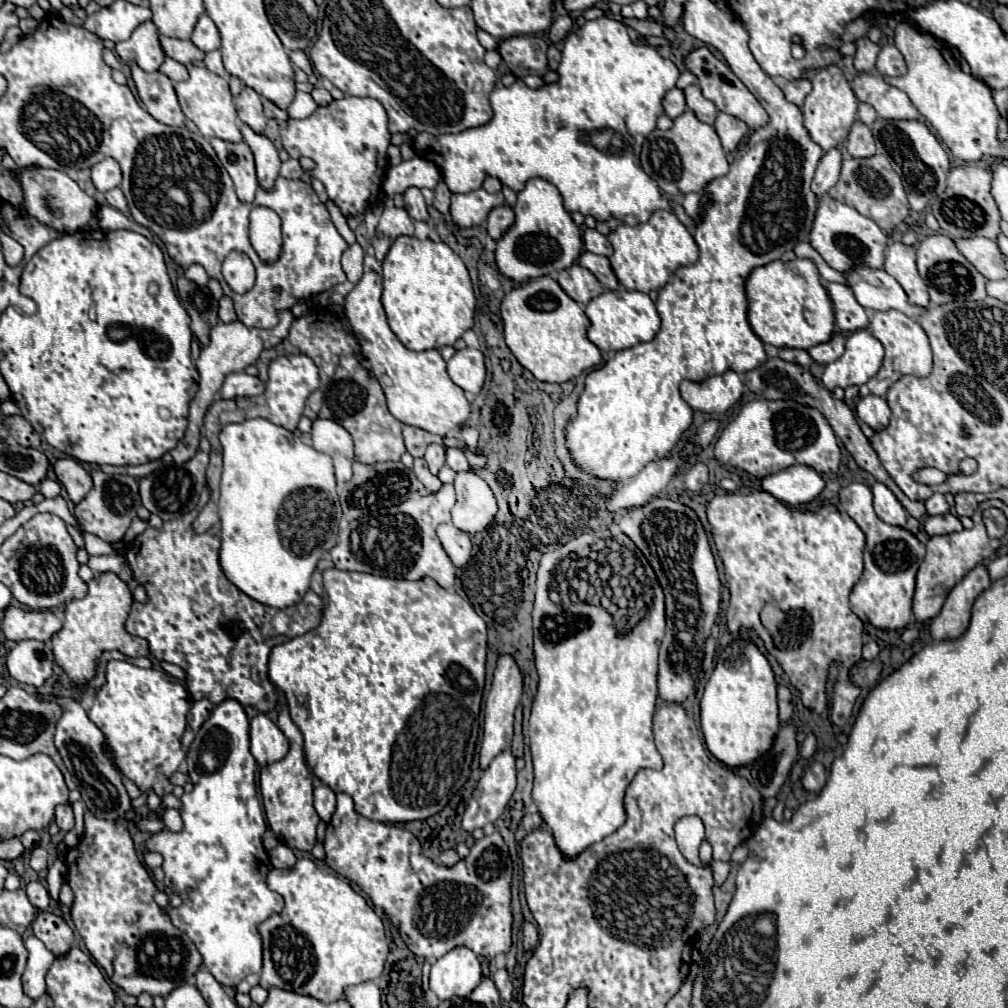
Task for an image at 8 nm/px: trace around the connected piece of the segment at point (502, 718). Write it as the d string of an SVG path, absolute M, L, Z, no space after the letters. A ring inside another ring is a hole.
M500 656L490 694L486 698L484 708L484 736L482 736L482 748L480 748L480 768L486 770L488 764L504 750L510 748L512 742L512 722L514 722L514 710L518 706L522 694L522 674L516 666L516 662L510 656Z

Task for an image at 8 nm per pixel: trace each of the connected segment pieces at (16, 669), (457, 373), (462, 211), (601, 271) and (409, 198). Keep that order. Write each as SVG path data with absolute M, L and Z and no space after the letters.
M22 640L10 650L6 666L14 680L40 688L52 676L54 656L48 644L38 640Z
M476 348L458 350L448 362L448 376L462 390L478 394L482 390L484 376L486 376L482 352Z
M484 188L466 192L466 194L452 194L452 206L450 206L450 214L452 220L462 226L476 226L480 222L484 222L488 218L488 212L496 206L504 206L504 196L502 192L486 192Z
M584 252L578 260L580 266L588 268L608 290L616 290L620 286L612 266L610 266L610 260L606 256L598 256L598 254L592 254L592 252Z
M408 188L404 192L404 208L408 210L412 220L428 220L426 202L424 202L424 198L422 198L418 188Z

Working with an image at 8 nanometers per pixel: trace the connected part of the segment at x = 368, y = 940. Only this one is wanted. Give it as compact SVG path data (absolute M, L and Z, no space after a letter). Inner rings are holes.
M300 858L290 870L270 870L270 890L284 896L286 906L280 914L270 916L260 924L260 936L264 944L264 966L262 966L262 988L282 988L296 994L312 996L320 1002L336 1002L344 998L344 988L366 980L374 980L382 974L388 956L388 942L384 924L368 902L352 890L352 886L332 874L322 872L310 858Z

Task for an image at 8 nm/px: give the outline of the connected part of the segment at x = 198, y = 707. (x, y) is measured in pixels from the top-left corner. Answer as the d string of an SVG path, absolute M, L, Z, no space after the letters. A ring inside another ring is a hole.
M206 700L192 702L190 714L188 714L188 726L196 732L204 724L204 720L210 716L210 712L212 712L212 704L210 702L206 702Z

